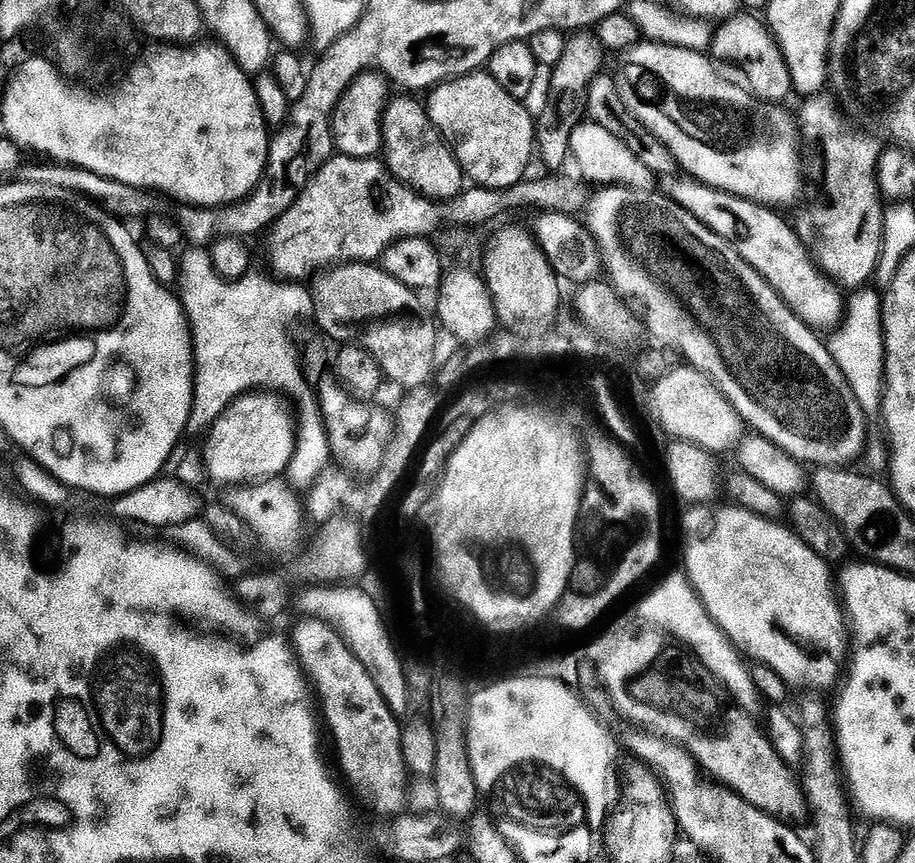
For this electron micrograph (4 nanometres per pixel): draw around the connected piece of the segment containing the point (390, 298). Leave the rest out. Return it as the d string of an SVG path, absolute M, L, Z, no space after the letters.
M345 263L332 271L328 280L320 280L314 285L312 296L314 320L334 340L342 339L360 322L366 324L399 315L398 312L414 307L418 300L415 289L398 282L383 267L373 263Z

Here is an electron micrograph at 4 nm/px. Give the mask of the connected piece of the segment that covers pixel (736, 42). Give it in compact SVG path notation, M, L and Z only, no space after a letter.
M742 12L723 21L723 25L713 33L710 54L715 61L732 60L738 64L748 76L746 82L753 95L765 103L778 104L793 91L791 72L775 37L768 26L759 20Z

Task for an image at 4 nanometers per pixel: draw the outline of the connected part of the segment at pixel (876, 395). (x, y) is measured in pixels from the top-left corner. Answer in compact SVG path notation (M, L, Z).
M864 286L853 291L846 300L846 315L842 321L844 333L828 342L835 362L845 374L855 399L865 405L879 405L882 400L884 379L884 309L881 293L871 292Z

